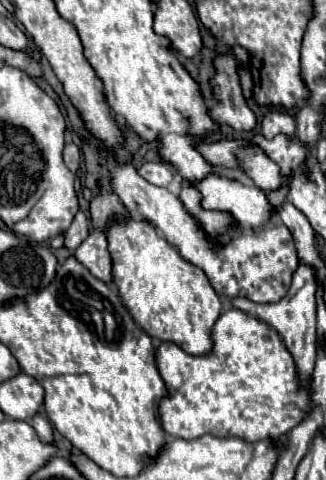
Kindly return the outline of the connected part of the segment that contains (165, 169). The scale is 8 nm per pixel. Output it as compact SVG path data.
M151 161L139 167L139 175L157 187L167 187L173 181L173 169L165 161Z

